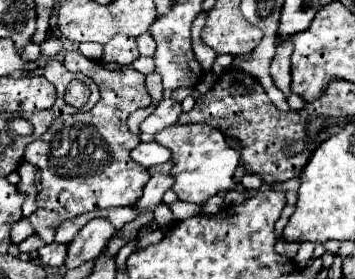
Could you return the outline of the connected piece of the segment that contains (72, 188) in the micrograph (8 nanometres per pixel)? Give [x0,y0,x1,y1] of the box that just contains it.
[24,51,152,243]

